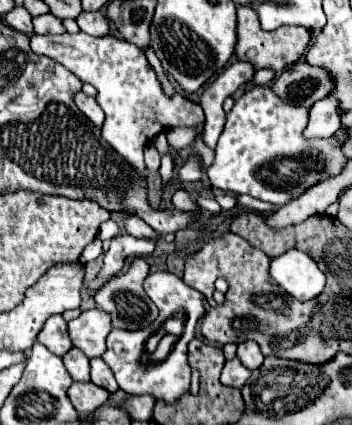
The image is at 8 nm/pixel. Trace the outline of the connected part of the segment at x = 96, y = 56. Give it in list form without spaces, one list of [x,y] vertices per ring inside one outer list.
[[[62,33],[62,35],[30,35],[30,47],[38,55],[50,55],[54,61],[62,63],[68,71],[72,71],[82,83],[90,83],[96,87],[96,101],[106,113],[106,121],[102,125],[104,141],[142,177],[146,179],[144,165],[144,147],[146,143],[158,135],[160,131],[174,127],[192,127],[196,129],[196,137],[190,145],[190,153],[200,159],[202,169],[208,169],[214,159],[214,151],[202,143],[202,123],[204,113],[202,107],[188,97],[174,91],[174,95],[166,95],[156,71],[150,67],[144,51],[124,39],[114,35],[92,37],[86,33]]]

